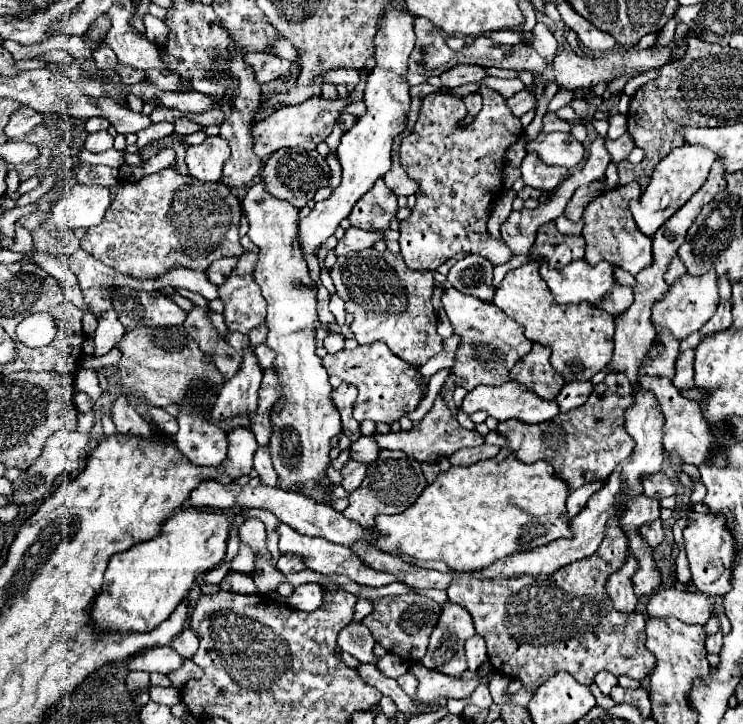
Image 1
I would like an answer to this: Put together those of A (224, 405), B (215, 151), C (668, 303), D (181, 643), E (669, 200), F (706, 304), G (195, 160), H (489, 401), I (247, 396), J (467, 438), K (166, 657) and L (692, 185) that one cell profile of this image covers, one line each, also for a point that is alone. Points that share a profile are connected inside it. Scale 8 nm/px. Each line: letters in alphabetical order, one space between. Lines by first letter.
A I
B G
C F
D
E L
H
J
K

